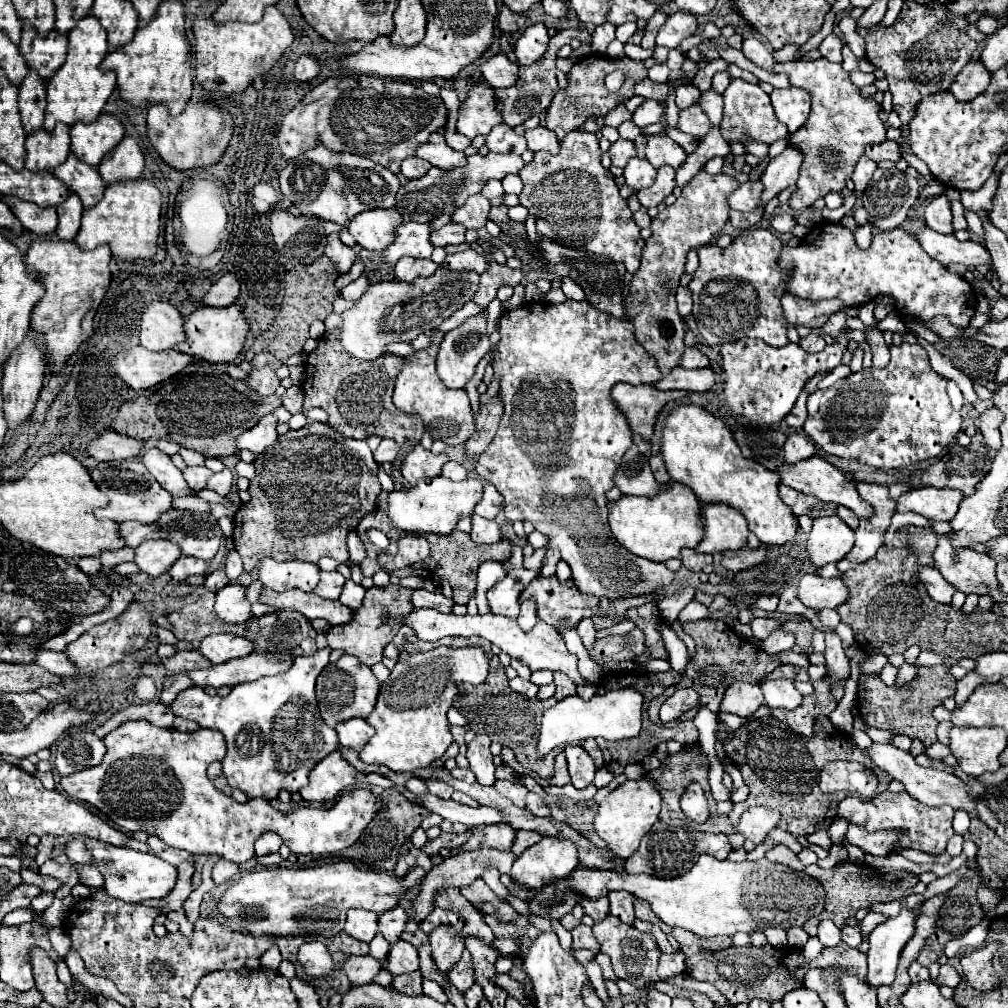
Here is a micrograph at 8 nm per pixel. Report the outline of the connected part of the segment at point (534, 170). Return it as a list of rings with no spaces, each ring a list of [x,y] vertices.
[[[576,129],[566,133],[558,155],[536,153],[532,163],[520,169],[518,175],[524,183],[520,205],[528,207],[536,217],[540,235],[552,237],[566,247],[606,255],[616,263],[624,263],[628,273],[634,273],[640,265],[644,239],[626,199],[620,197],[614,175],[600,165],[600,155],[602,151],[594,133]]]

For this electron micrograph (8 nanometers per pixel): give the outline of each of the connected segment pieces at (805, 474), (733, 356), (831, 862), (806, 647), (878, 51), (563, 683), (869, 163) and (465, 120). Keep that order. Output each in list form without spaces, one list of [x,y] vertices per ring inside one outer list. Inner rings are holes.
[[[810,457],[806,459],[806,463],[798,463],[798,467],[794,467],[794,471],[790,471],[790,467],[782,465],[778,467],[778,473],[780,473],[780,479],[782,483],[786,483],[788,487],[792,489],[798,489],[800,493],[806,493],[806,495],[814,495],[818,497],[820,501],[824,503],[836,503],[836,505],[844,505],[848,509],[852,509],[860,519],[870,519],[874,515],[874,507],[870,503],[866,503],[860,495],[858,495],[858,489],[856,489],[856,483],[846,479],[846,475],[836,469],[834,465],[830,465],[828,461],[822,461],[820,457]]]
[[[844,333],[836,337],[836,341],[820,353],[808,353],[802,347],[792,347],[792,343],[788,343],[786,347],[772,347],[762,339],[748,339],[748,337],[724,343],[720,347],[720,355],[722,355],[722,371],[726,375],[724,399],[728,409],[750,423],[758,425],[782,423],[784,417],[794,407],[804,385],[816,373],[828,373],[842,363],[846,345],[848,339]]]
[[[832,843],[831,848],[829,849],[829,856],[827,859],[819,859],[817,864],[824,869],[830,869],[834,867],[834,865],[844,862],[848,859],[848,853],[846,848],[841,846],[840,844]]]
[[[788,621],[788,623],[784,623],[784,629],[788,631],[788,633],[794,633],[796,635],[796,645],[800,645],[802,647],[802,653],[806,653],[806,655],[810,655],[812,653],[812,647],[810,647],[810,639],[812,639],[812,631],[814,631],[814,627],[812,627],[812,623],[810,621]]]
[[[904,3],[898,19],[890,27],[870,27],[866,41],[866,57],[874,67],[886,73],[886,81],[892,91],[894,111],[900,115],[906,127],[916,115],[920,99],[946,91],[960,69],[970,61],[976,51],[976,43],[964,33],[968,27],[966,17],[946,15],[942,9],[930,9],[918,3]]]
[[[554,673],[554,683],[556,683],[556,699],[558,701],[562,701],[564,697],[568,697],[568,695],[574,695],[576,693],[576,685],[574,685],[574,681],[570,681],[566,675],[562,675],[562,673]]]
[[[862,155],[862,157],[858,159],[858,165],[856,165],[854,173],[852,173],[852,181],[854,181],[858,193],[862,193],[862,191],[866,189],[866,185],[868,185],[868,181],[872,179],[872,173],[874,173],[874,171],[876,171],[876,163],[874,163],[872,159],[868,159],[866,155]]]
[[[474,85],[468,91],[468,97],[460,103],[460,111],[458,111],[458,121],[456,121],[456,131],[474,139],[476,135],[486,135],[494,125],[500,125],[502,117],[498,115],[496,107],[494,107],[494,89],[488,85]]]

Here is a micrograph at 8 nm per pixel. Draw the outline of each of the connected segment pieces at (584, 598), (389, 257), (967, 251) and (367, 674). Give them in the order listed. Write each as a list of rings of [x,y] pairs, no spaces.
[[[538,577],[538,579],[534,579],[534,581],[522,591],[520,601],[522,601],[522,599],[530,599],[530,597],[536,599],[538,617],[540,617],[544,623],[548,623],[548,625],[552,625],[552,627],[556,627],[556,629],[558,629],[558,621],[560,621],[562,617],[566,617],[568,623],[570,623],[572,627],[576,627],[582,617],[614,615],[614,613],[622,613],[618,607],[624,607],[624,611],[626,611],[630,605],[642,605],[642,603],[646,603],[646,601],[652,601],[652,599],[654,599],[654,595],[644,595],[644,597],[636,597],[636,599],[626,599],[626,601],[622,601],[622,603],[620,603],[620,599],[618,599],[618,601],[608,601],[608,599],[602,599],[602,597],[592,597],[592,595],[580,593],[578,587],[576,587],[572,581],[568,581],[568,583],[562,585],[556,577],[548,577],[548,579],[546,579],[546,577]]]
[[[402,223],[394,235],[394,241],[384,249],[384,265],[394,267],[400,257],[430,259],[434,247],[430,245],[430,227],[420,223]]]
[[[922,227],[916,231],[916,239],[922,249],[938,259],[942,265],[948,263],[964,263],[966,267],[978,267],[990,263],[990,253],[982,243],[974,241],[958,241],[954,235],[942,235],[932,231],[930,227]]]
[[[342,655],[336,663],[326,665],[318,675],[316,695],[318,695],[320,715],[328,727],[336,727],[344,719],[366,717],[376,705],[378,689],[380,689],[380,681],[376,679],[376,675],[368,665],[354,659],[354,655]]]

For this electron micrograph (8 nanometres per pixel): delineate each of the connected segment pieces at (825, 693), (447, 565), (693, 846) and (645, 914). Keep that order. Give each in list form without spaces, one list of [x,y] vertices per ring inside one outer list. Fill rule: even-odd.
[[[820,679],[814,681],[814,693],[806,695],[802,705],[796,707],[794,711],[786,711],[786,709],[774,709],[772,715],[776,719],[786,719],[788,725],[802,725],[802,735],[810,737],[812,735],[812,727],[814,727],[814,719],[820,715],[828,715],[836,709],[834,699],[830,697],[830,685]]]
[[[452,531],[450,535],[424,535],[430,543],[430,557],[424,559],[418,567],[410,567],[408,569],[408,575],[418,575],[422,579],[430,579],[434,581],[436,585],[440,581],[448,581],[454,589],[454,601],[456,603],[466,603],[468,597],[472,597],[474,589],[476,589],[476,571],[478,571],[478,565],[484,563],[484,561],[504,561],[512,549],[512,543],[508,539],[500,539],[498,543],[492,543],[492,545],[480,545],[480,543],[474,543],[470,539],[468,533],[462,533],[462,531]]]
[[[674,819],[674,821],[658,821],[654,827],[648,831],[648,835],[642,839],[640,847],[632,857],[626,859],[624,869],[628,873],[646,873],[652,877],[662,877],[662,879],[672,879],[688,873],[692,865],[698,861],[702,853],[708,853],[716,859],[726,859],[726,855],[732,851],[728,835],[724,833],[702,833],[694,831],[686,821]]]
[[[639,899],[635,902],[635,915],[636,918],[642,919],[642,921],[650,921],[650,923],[658,923],[660,921],[651,910],[649,904]]]

